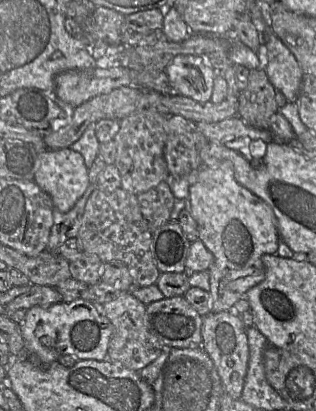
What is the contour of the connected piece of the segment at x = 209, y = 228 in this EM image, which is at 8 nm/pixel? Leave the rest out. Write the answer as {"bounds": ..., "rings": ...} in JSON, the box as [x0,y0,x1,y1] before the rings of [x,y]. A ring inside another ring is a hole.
{"bounds":[187,162,278,313],"rings":[[[231,162],[201,166],[188,176],[189,195],[187,207],[196,221],[198,239],[212,253],[213,263],[208,269],[211,296],[211,313],[233,310],[234,304],[266,276],[262,255],[275,254],[278,249],[278,230],[270,207],[235,178]]]}

